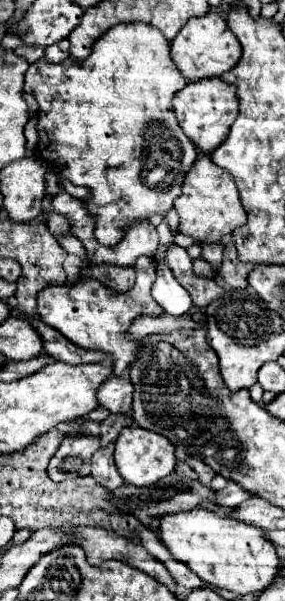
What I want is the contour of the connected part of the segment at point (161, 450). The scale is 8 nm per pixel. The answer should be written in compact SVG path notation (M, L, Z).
M126 426L120 436L116 438L116 452L114 460L118 466L120 476L134 486L144 486L144 484L154 484L156 480L168 476L176 468L176 456L174 456L174 444L166 440L164 436L158 436L156 432L138 428L138 426Z

